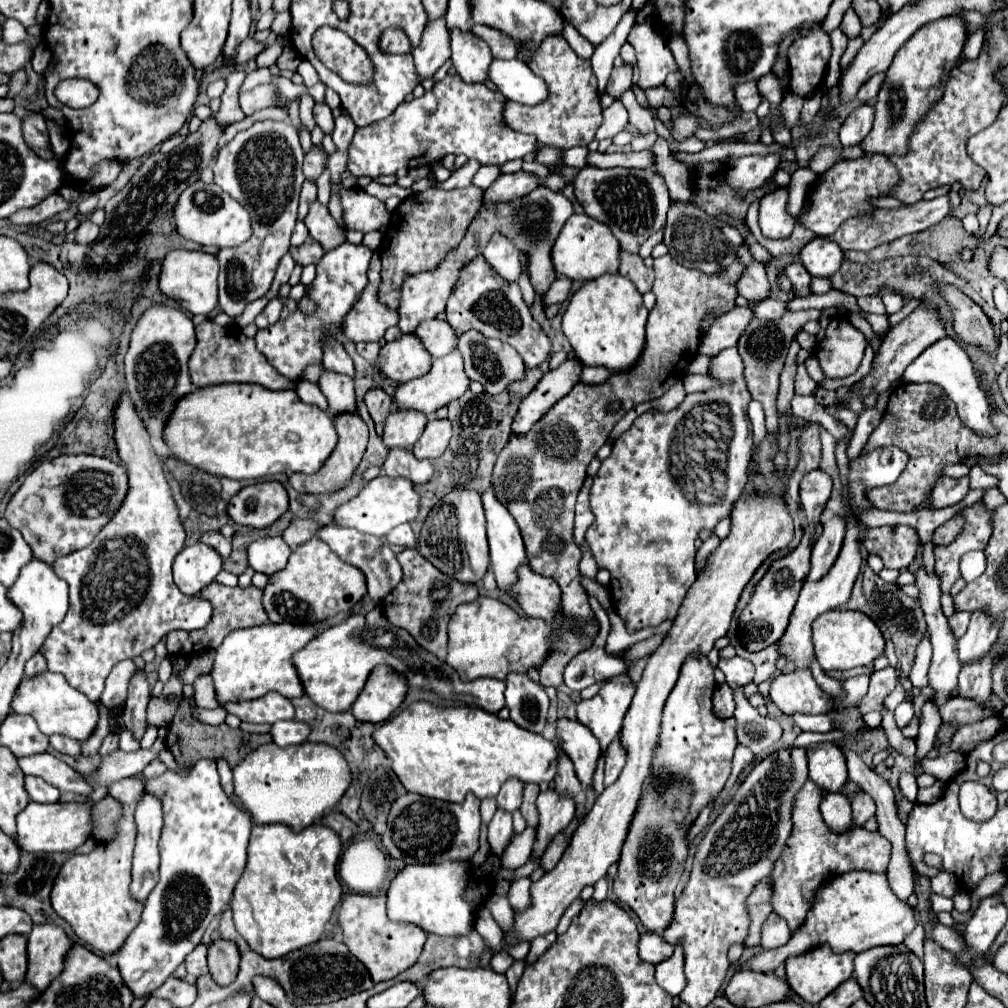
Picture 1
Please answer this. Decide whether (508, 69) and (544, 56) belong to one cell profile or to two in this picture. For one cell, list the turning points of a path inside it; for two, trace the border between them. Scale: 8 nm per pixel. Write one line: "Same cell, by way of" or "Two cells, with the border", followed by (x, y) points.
Two cells, with the border (507, 100), (513, 100), (528, 106), (541, 104), (546, 100), (546, 83), (530, 70), (527, 63)

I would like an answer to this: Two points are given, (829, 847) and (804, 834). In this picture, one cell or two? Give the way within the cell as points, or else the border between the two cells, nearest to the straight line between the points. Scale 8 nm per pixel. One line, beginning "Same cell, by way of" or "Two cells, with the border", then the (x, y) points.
Same cell, by way of (817, 841)

